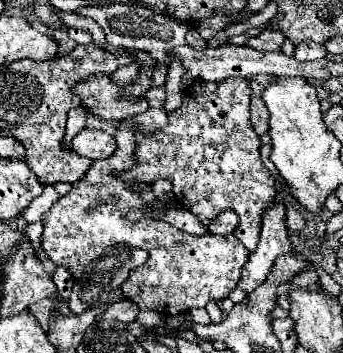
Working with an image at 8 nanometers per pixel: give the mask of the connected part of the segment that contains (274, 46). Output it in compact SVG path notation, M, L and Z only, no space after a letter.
M262 30L260 36L250 38L246 42L246 46L256 48L256 50L270 50L270 52L278 52L284 44L284 34L276 32L276 30Z

